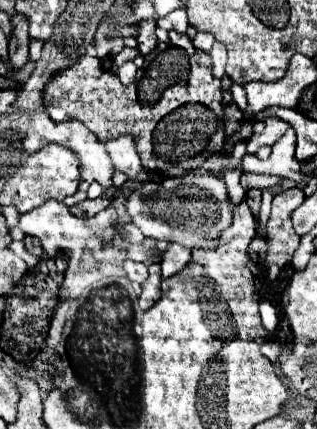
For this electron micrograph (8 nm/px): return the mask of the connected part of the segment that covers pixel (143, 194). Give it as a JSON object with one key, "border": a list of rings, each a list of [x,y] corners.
{"border":[[[189,172],[187,176],[181,178],[167,178],[161,184],[157,182],[143,182],[143,186],[135,188],[123,202],[127,214],[131,216],[131,222],[141,228],[141,232],[149,238],[155,240],[167,240],[167,242],[177,242],[181,246],[203,246],[211,242],[211,238],[219,236],[219,230],[225,230],[231,224],[231,212],[227,206],[227,186],[225,182],[215,176],[215,174],[193,174]]]}

